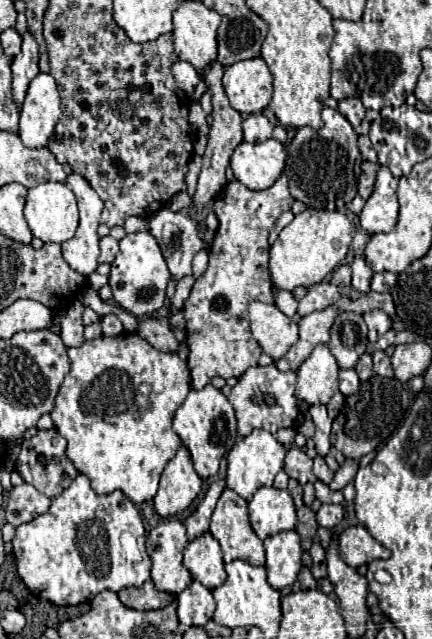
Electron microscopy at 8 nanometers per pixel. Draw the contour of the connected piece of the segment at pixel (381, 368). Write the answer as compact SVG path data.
M374 351L372 361L374 361L374 373L376 375L394 377L394 371L392 371L392 365L390 365L390 357L384 351Z

